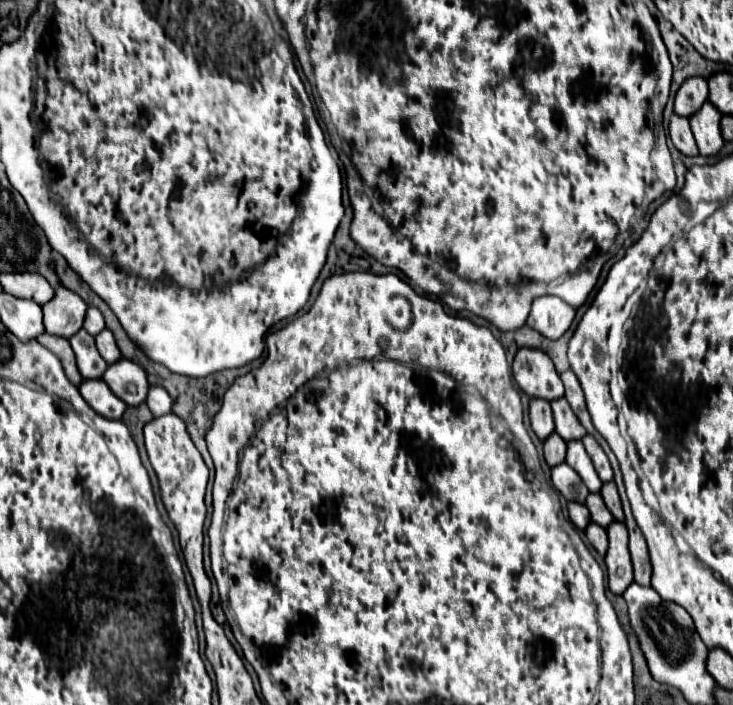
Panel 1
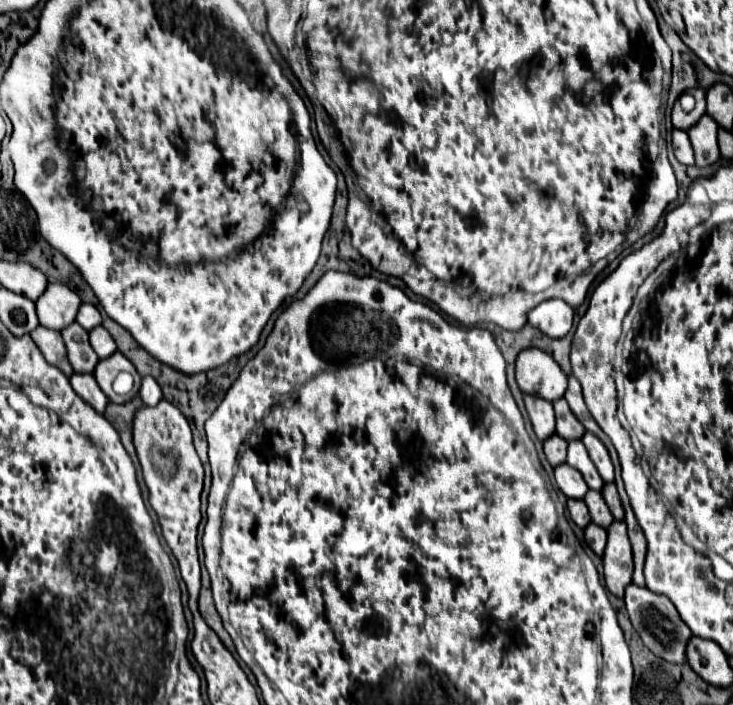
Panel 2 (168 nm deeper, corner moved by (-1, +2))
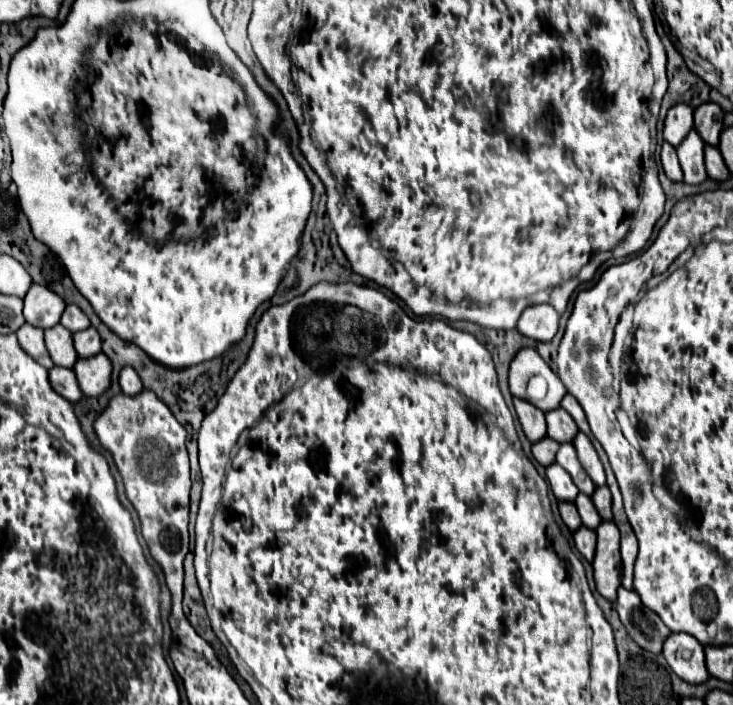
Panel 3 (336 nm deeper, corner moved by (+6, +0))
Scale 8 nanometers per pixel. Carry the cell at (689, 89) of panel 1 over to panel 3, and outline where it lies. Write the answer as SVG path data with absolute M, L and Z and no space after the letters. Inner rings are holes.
M678 103L666 115L664 141L678 147L692 127L694 127L694 109L684 105L684 103Z

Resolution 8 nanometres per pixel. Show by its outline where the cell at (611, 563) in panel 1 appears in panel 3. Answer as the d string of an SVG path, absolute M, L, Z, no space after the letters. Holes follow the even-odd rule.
M604 521L596 529L596 535L598 535L598 547L596 547L596 557L592 561L594 583L598 593L614 603L618 597L618 587L622 583L620 531L612 521L610 523Z

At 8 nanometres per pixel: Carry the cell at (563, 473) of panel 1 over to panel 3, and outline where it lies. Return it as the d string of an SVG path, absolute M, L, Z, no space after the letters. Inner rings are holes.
M552 463L550 467L546 467L546 477L548 477L550 489L558 501L574 501L576 495L580 493L578 487L574 485L572 477L558 463Z

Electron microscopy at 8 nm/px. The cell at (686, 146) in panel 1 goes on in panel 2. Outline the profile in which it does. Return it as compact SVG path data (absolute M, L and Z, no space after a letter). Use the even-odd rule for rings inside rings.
M673 129L673 153L677 157L679 163L683 165L693 165L695 159L693 159L693 147L691 147L691 141L687 137L685 131L679 131L679 129Z

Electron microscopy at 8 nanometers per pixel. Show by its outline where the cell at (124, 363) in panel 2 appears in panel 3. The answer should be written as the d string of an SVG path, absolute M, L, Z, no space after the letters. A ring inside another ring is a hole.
M98 353L88 359L78 359L74 373L86 397L100 397L104 391L110 389L112 363L104 353Z

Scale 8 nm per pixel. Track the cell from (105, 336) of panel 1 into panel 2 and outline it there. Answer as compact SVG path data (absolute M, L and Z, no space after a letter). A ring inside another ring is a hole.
M97 325L95 329L89 331L89 341L91 341L93 351L97 353L99 359L105 359L105 357L109 357L111 353L117 351L113 337L111 337L111 335L107 333L107 329L103 329L101 325Z

